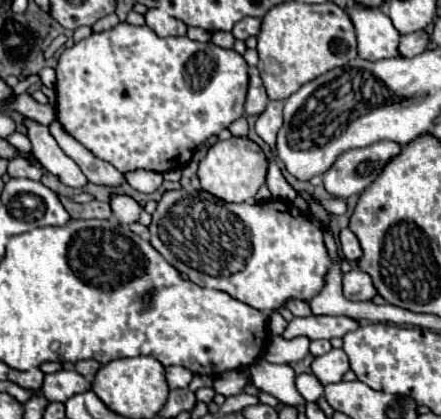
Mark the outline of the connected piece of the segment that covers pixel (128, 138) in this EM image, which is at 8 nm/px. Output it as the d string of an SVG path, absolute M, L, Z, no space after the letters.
M118 23L116 27L102 31L102 33L92 33L90 37L74 43L72 47L64 49L58 65L56 65L56 119L68 131L78 143L82 143L88 151L92 151L98 159L112 163L120 173L130 173L130 171L156 171L156 173L166 173L172 169L182 169L188 165L192 159L194 151L208 141L210 137L218 135L222 129L226 129L230 123L240 119L244 115L244 101L246 101L246 91L248 91L248 65L242 55L238 55L234 49L220 49L214 43L198 43L188 37L158 37L148 25L136 27L130 23Z

